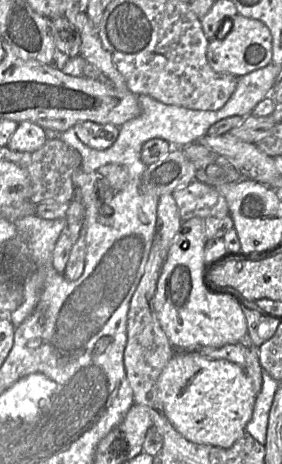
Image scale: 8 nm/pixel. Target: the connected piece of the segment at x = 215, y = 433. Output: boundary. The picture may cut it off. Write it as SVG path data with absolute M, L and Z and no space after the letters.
M176 351L158 378L158 394L165 414L174 428L197 444L230 448L246 431L256 402L256 393L245 369L226 359L209 359L198 351Z

